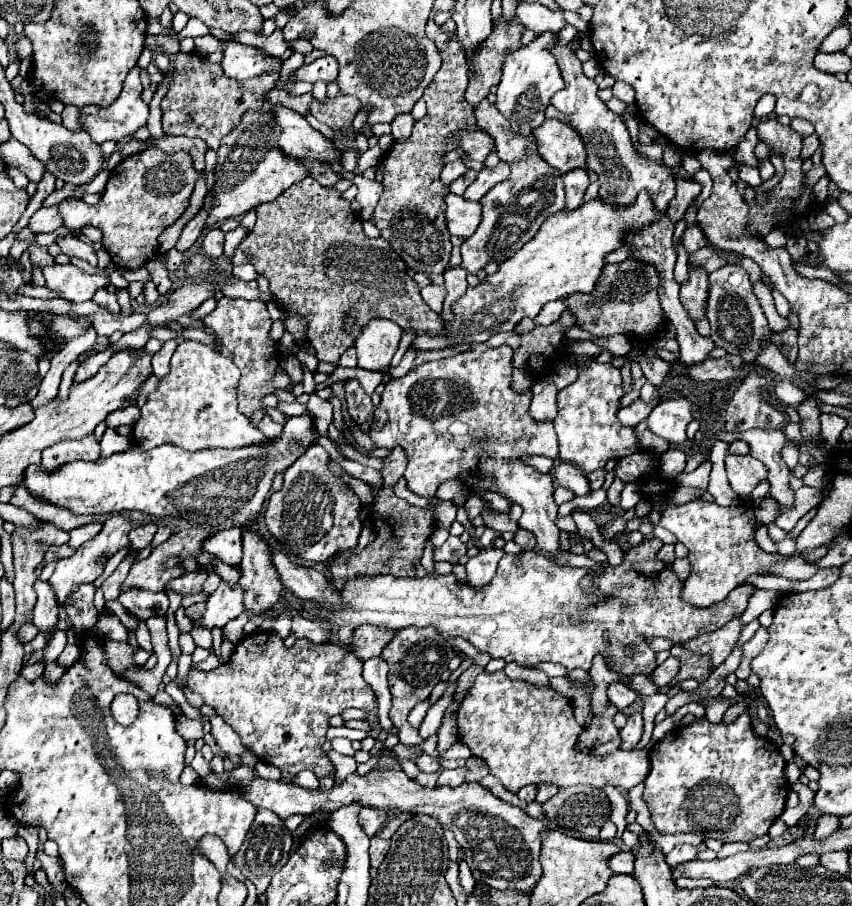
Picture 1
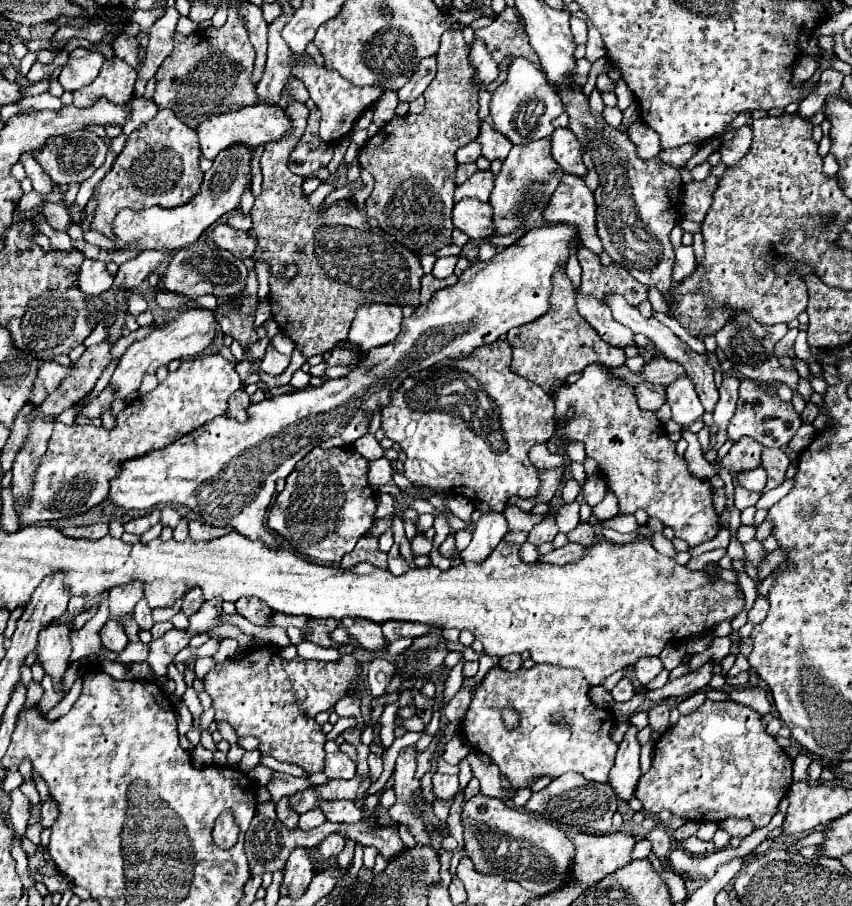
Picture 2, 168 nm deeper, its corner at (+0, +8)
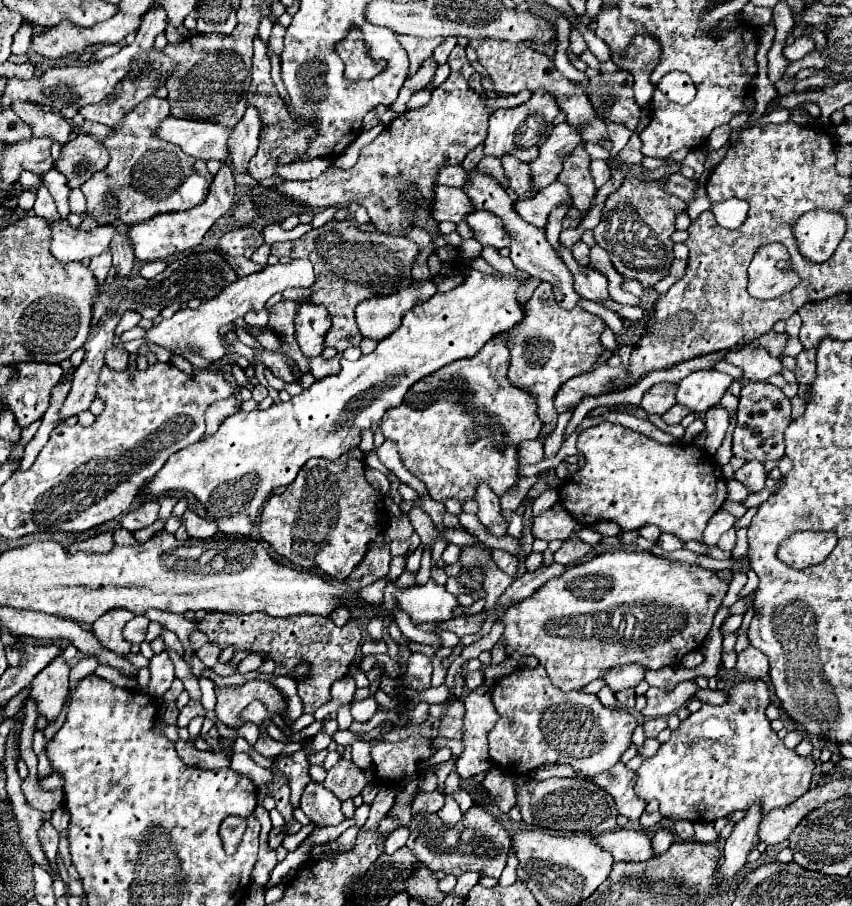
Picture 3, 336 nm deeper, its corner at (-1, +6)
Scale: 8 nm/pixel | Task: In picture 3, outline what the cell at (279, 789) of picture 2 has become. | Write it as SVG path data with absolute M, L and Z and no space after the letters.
M309 782L307 788L303 790L301 810L307 814L307 818L313 824L321 824L321 826L337 826L345 820L339 798L317 782Z

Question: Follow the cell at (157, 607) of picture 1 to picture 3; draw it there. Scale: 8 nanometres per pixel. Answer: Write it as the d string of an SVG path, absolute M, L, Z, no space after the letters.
M135 616L133 620L127 622L125 630L123 630L123 636L131 642L131 644L141 644L145 640L145 634L147 634L147 626L149 626L149 618L147 616Z

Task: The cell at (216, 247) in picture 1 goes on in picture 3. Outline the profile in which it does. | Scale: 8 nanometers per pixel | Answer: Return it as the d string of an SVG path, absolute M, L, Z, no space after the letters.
M235 228L225 232L219 238L219 250L225 256L245 256L251 258L251 254L263 244L261 230L255 228Z

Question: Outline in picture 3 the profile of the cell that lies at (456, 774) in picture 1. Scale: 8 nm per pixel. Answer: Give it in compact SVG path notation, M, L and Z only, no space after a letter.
M435 788L433 792L419 792L413 800L413 814L419 810L439 812L443 804L445 804L445 792L441 792L439 788Z

